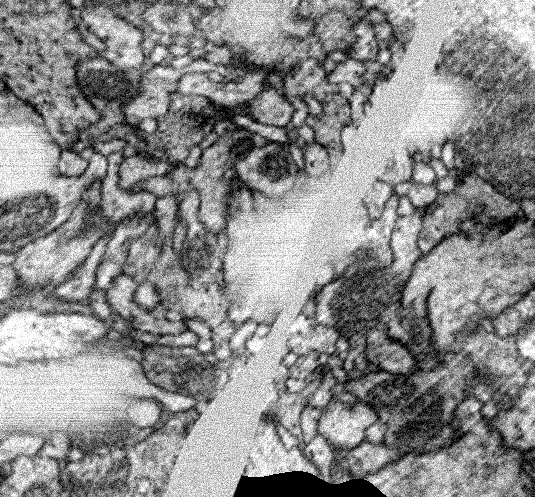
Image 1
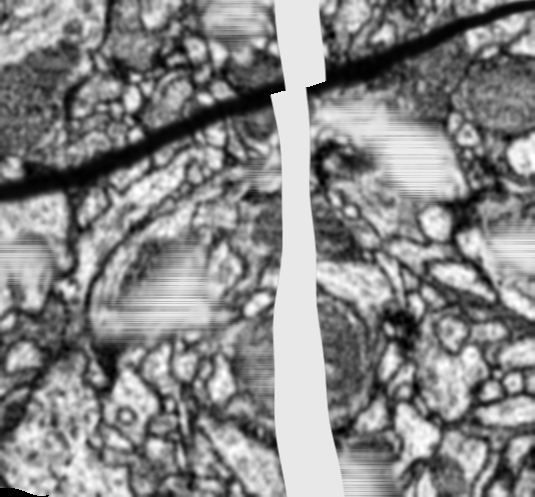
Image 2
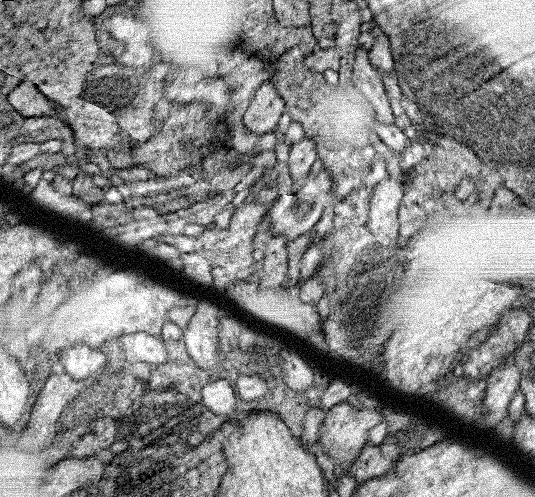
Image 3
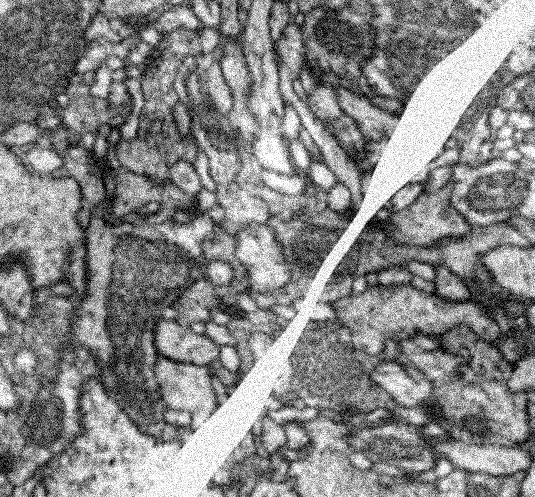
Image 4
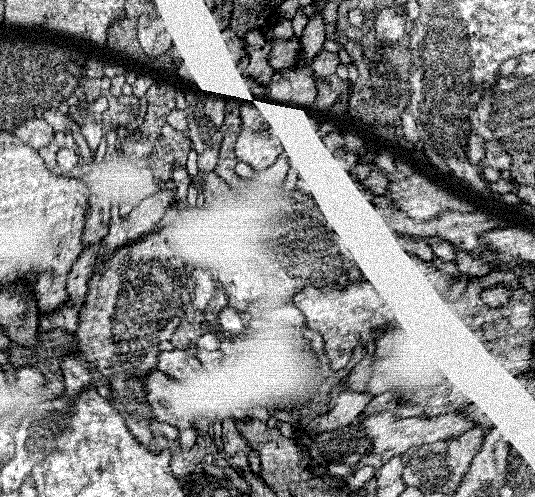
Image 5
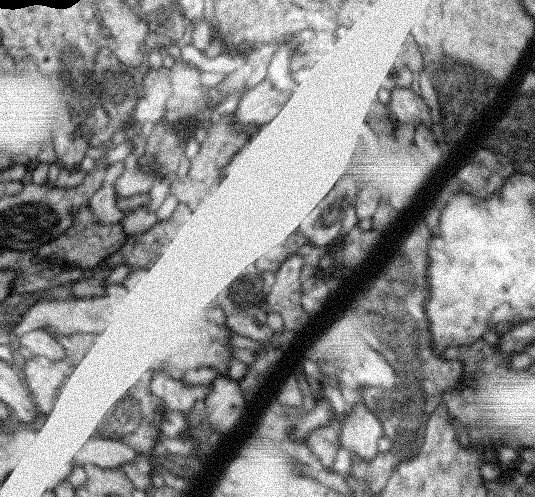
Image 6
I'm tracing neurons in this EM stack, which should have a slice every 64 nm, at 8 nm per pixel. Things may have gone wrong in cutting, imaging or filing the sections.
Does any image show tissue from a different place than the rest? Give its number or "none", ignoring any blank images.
none

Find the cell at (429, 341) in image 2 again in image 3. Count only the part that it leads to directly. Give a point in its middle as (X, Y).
(62, 410)

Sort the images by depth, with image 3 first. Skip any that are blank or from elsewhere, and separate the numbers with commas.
3, 1, 6, 4, 5, 2

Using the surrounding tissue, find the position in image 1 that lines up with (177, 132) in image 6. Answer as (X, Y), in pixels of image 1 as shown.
(190, 123)

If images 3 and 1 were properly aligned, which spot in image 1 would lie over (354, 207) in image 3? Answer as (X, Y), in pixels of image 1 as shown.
(381, 230)

